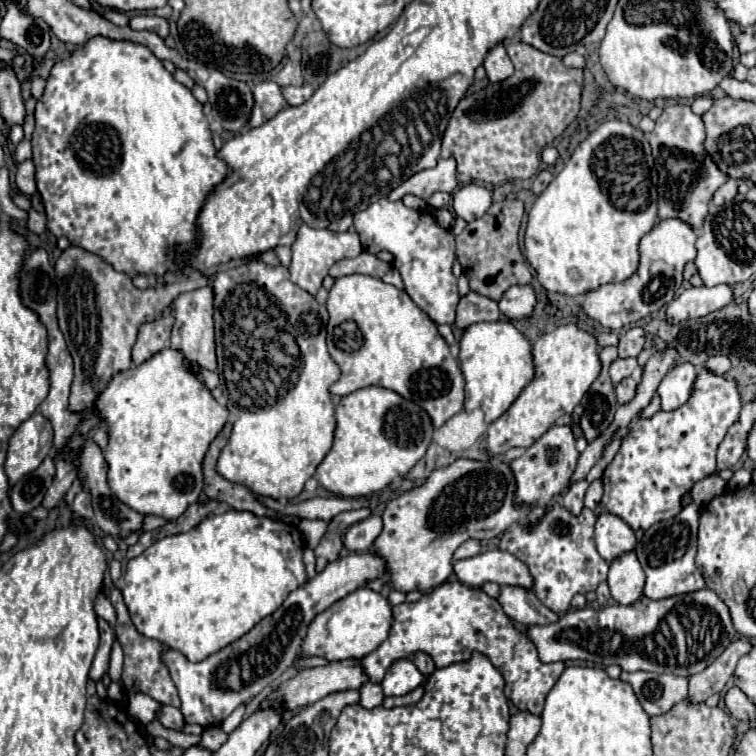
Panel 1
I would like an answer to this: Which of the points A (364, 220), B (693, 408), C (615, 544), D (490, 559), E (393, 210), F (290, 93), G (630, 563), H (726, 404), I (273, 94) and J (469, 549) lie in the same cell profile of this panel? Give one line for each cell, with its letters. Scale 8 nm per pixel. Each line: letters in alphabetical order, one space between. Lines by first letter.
A E
B H
C
D
F
G
I
J

